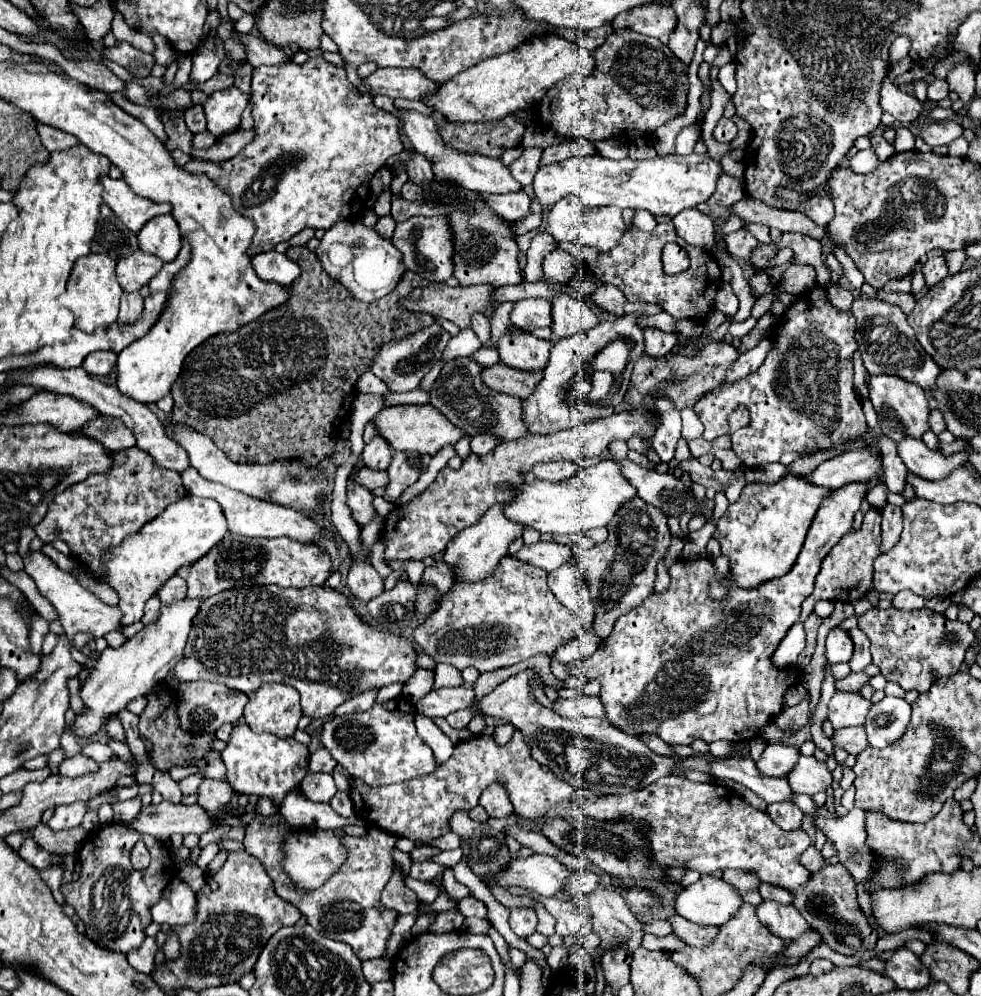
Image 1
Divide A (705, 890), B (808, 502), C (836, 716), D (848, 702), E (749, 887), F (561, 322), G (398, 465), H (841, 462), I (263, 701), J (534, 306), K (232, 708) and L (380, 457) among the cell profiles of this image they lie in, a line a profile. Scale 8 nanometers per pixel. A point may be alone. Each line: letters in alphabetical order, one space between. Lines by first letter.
A
B
C D
E
F
G
H
I
J
K
L

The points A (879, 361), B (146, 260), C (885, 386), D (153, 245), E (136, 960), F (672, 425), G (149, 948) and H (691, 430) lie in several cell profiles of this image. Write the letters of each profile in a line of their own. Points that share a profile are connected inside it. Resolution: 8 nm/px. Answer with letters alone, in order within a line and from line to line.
A
B
C
D
E G
F
H

